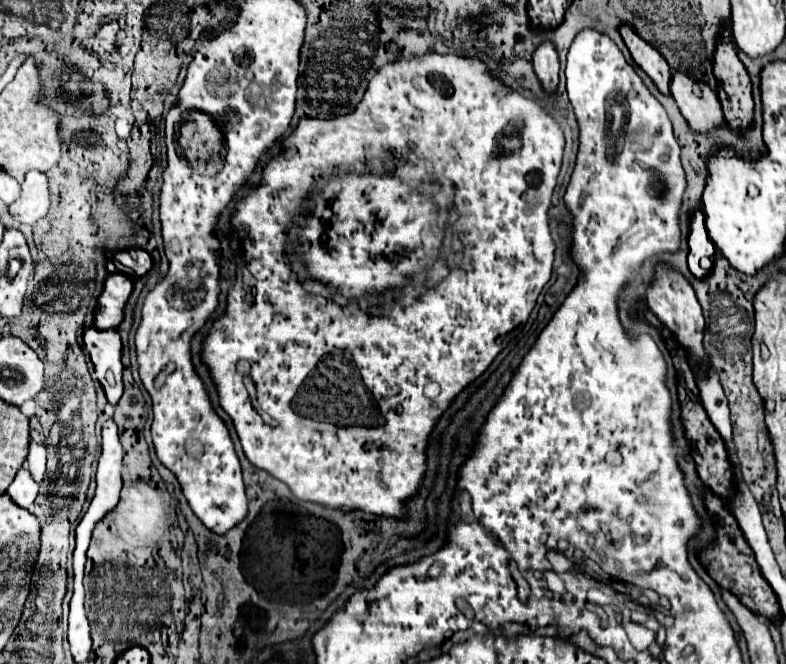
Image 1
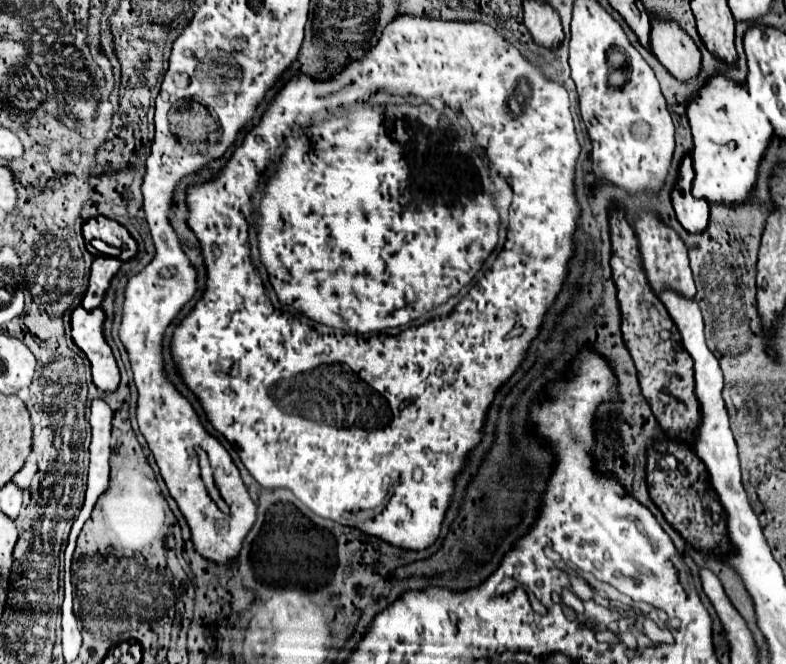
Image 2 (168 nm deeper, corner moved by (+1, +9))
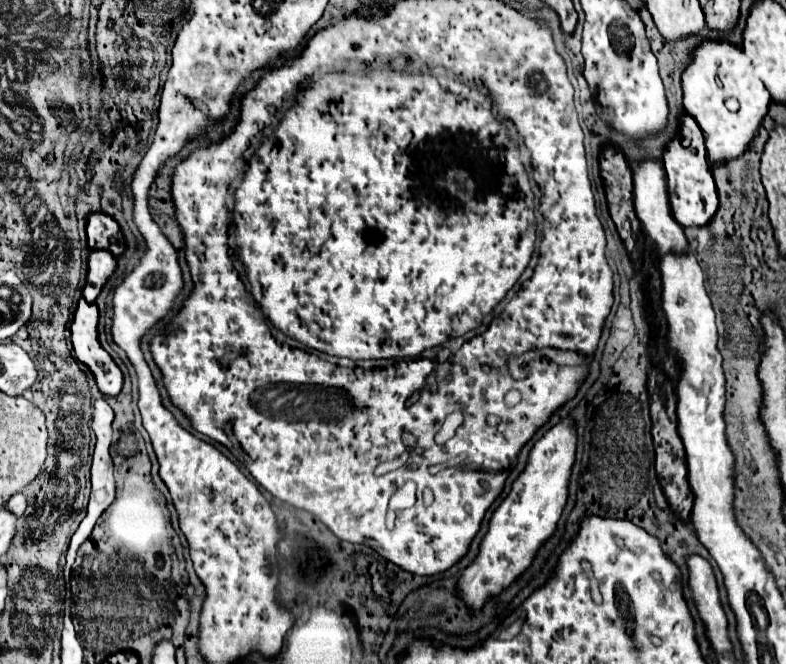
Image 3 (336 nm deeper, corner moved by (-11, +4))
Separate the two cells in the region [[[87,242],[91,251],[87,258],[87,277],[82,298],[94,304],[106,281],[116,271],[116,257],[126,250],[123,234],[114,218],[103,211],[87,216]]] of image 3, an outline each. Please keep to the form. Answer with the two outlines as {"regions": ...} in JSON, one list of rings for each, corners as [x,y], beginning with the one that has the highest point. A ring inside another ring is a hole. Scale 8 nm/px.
{"regions":[[[[103,211],[93,212],[87,216],[86,232],[86,244],[91,251],[108,250],[114,257],[118,257],[126,250],[119,224]]],[[[103,249],[92,250],[88,256],[87,280],[82,288],[82,298],[89,304],[94,304],[102,287],[116,271],[117,261],[114,254]]]]}

